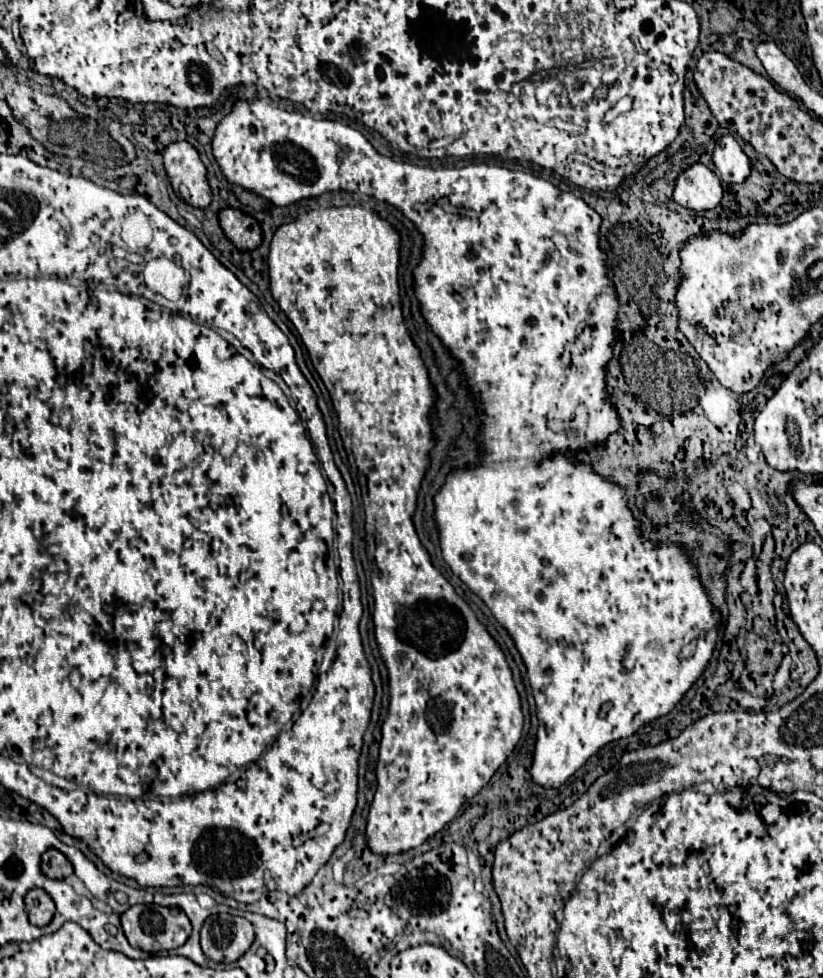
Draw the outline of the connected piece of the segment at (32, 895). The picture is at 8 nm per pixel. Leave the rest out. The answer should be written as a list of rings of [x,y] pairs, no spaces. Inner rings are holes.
[[[31,888],[25,894],[25,912],[33,926],[45,926],[55,914],[55,904],[43,888]]]

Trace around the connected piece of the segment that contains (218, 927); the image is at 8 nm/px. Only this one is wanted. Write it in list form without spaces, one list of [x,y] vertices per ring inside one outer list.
[[[211,914],[203,928],[201,928],[201,948],[205,956],[209,956],[213,962],[235,962],[241,954],[249,950],[253,944],[253,926],[249,920],[241,916],[231,916],[231,914]]]

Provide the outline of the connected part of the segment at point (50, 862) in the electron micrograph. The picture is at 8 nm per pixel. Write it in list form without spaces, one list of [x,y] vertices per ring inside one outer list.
[[[49,848],[43,856],[41,856],[41,870],[47,878],[67,878],[73,874],[73,866],[71,862],[55,848]]]

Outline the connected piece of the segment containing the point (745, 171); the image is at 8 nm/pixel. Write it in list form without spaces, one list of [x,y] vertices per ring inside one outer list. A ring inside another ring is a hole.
[[[723,136],[717,140],[713,150],[713,164],[723,182],[735,184],[743,182],[749,176],[749,158],[741,150],[739,142],[733,136]]]

